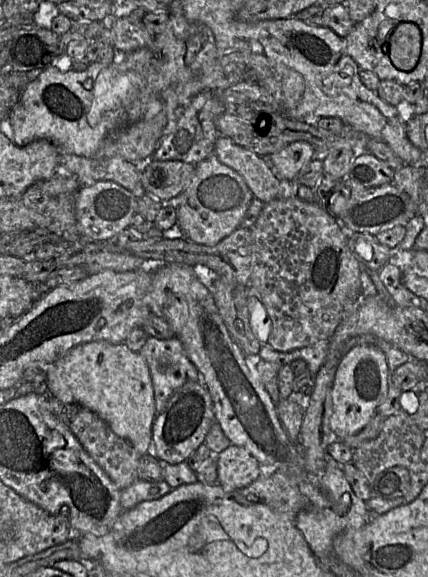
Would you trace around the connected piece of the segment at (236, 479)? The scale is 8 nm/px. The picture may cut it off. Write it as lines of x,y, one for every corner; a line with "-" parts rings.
232,444
216,460
218,484
225,491
245,488
260,477
260,463
243,447

